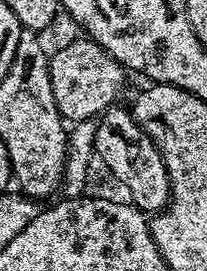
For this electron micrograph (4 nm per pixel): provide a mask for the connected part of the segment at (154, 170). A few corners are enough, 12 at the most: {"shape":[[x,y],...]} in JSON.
{"shape":[[127,107],[96,120],[94,156],[145,214],[171,196],[156,143]]}

